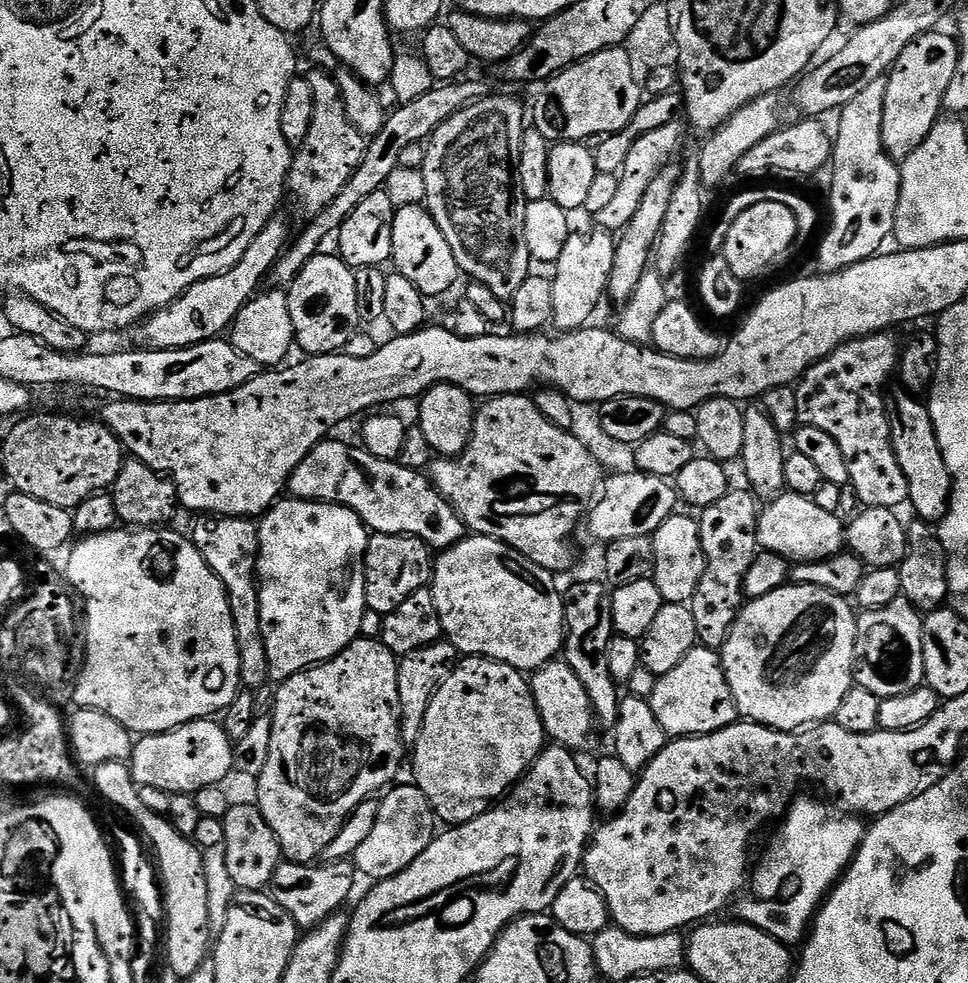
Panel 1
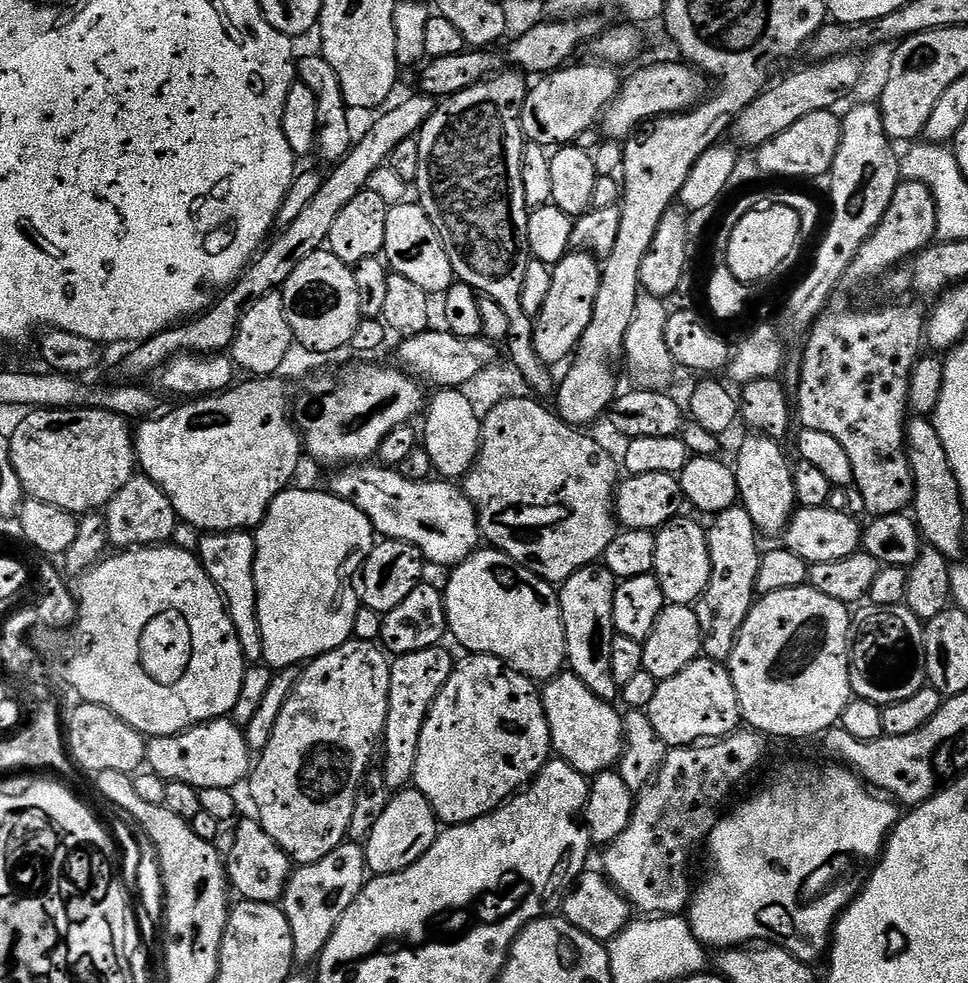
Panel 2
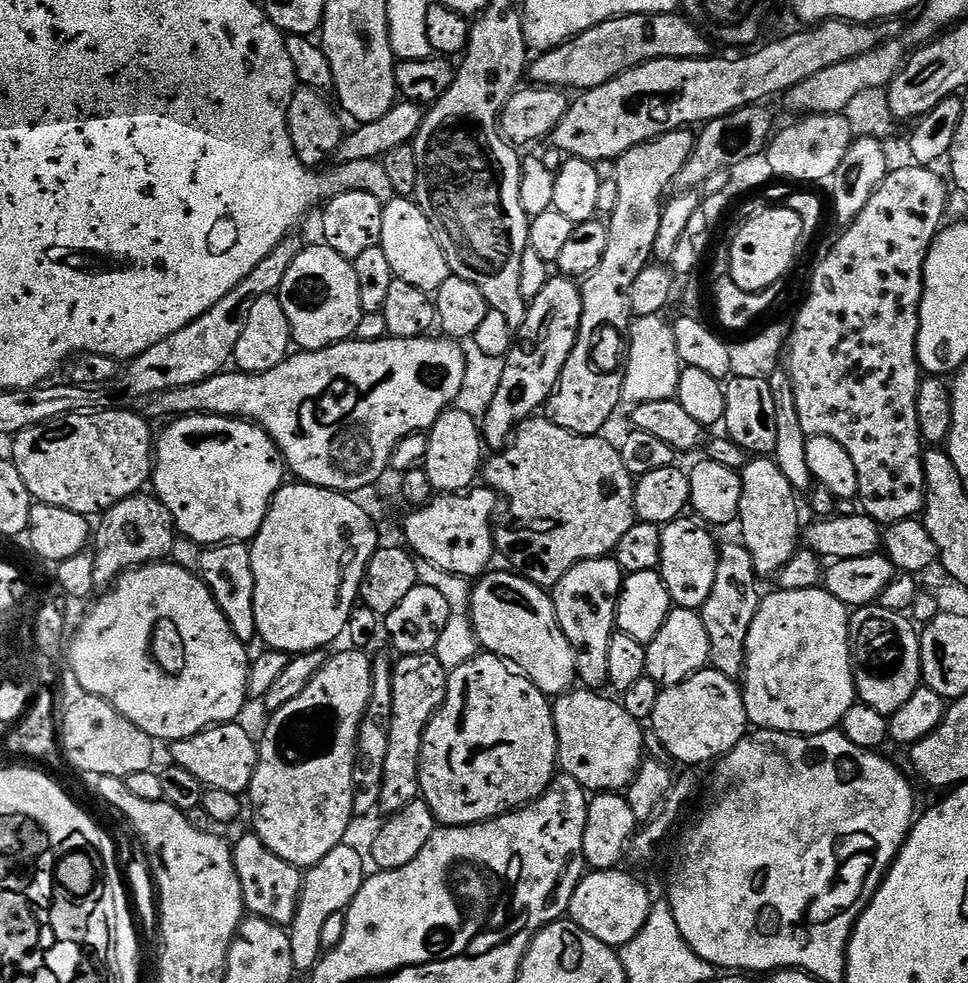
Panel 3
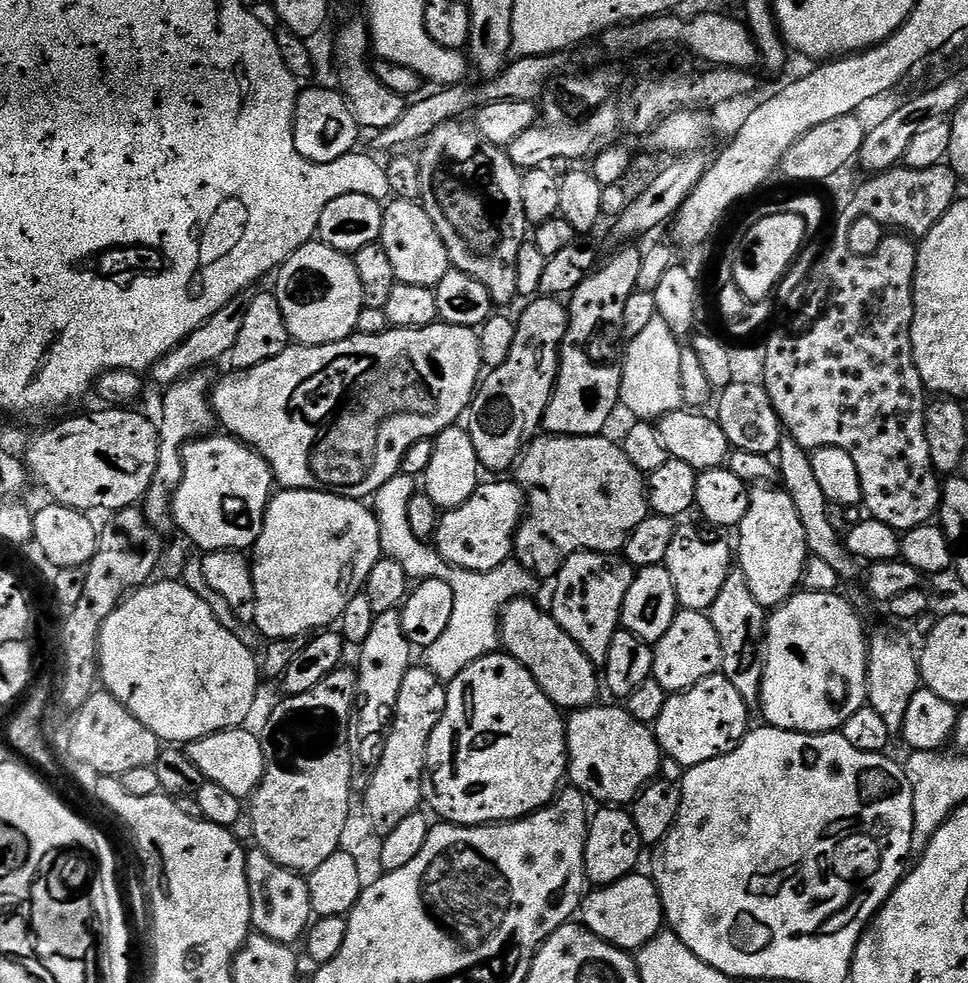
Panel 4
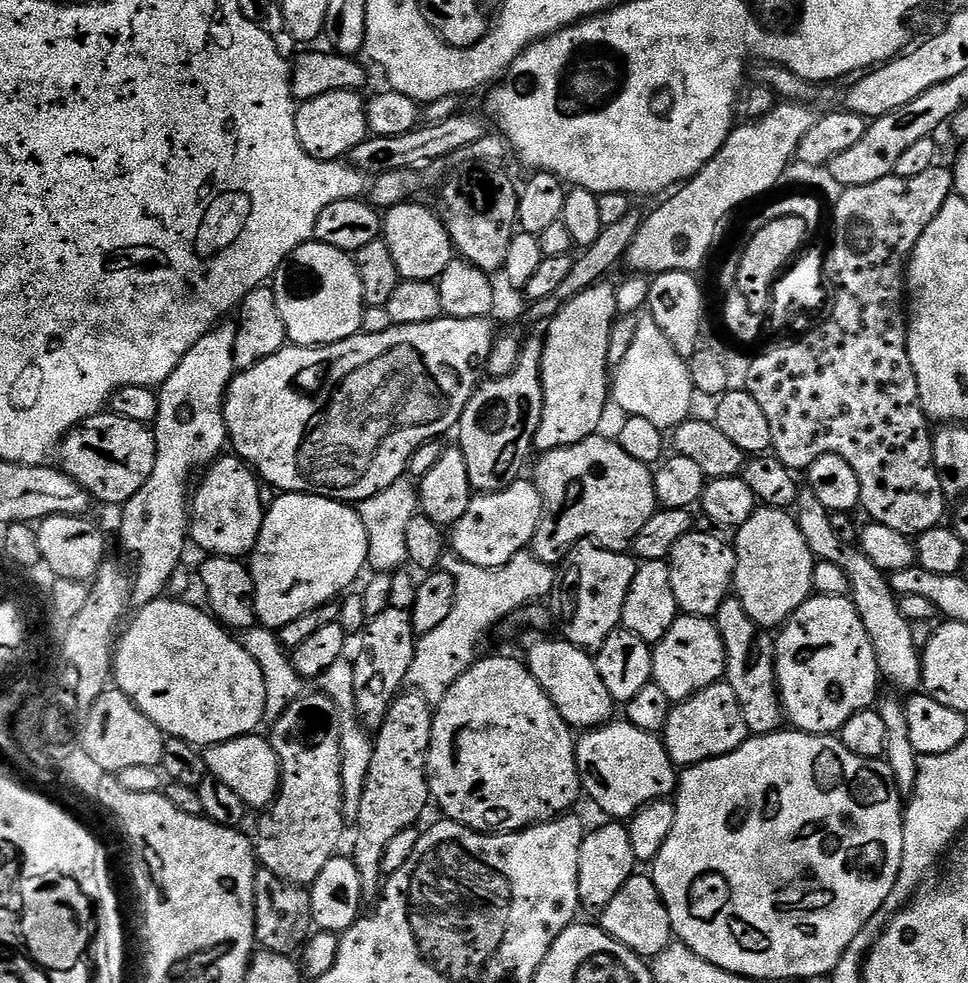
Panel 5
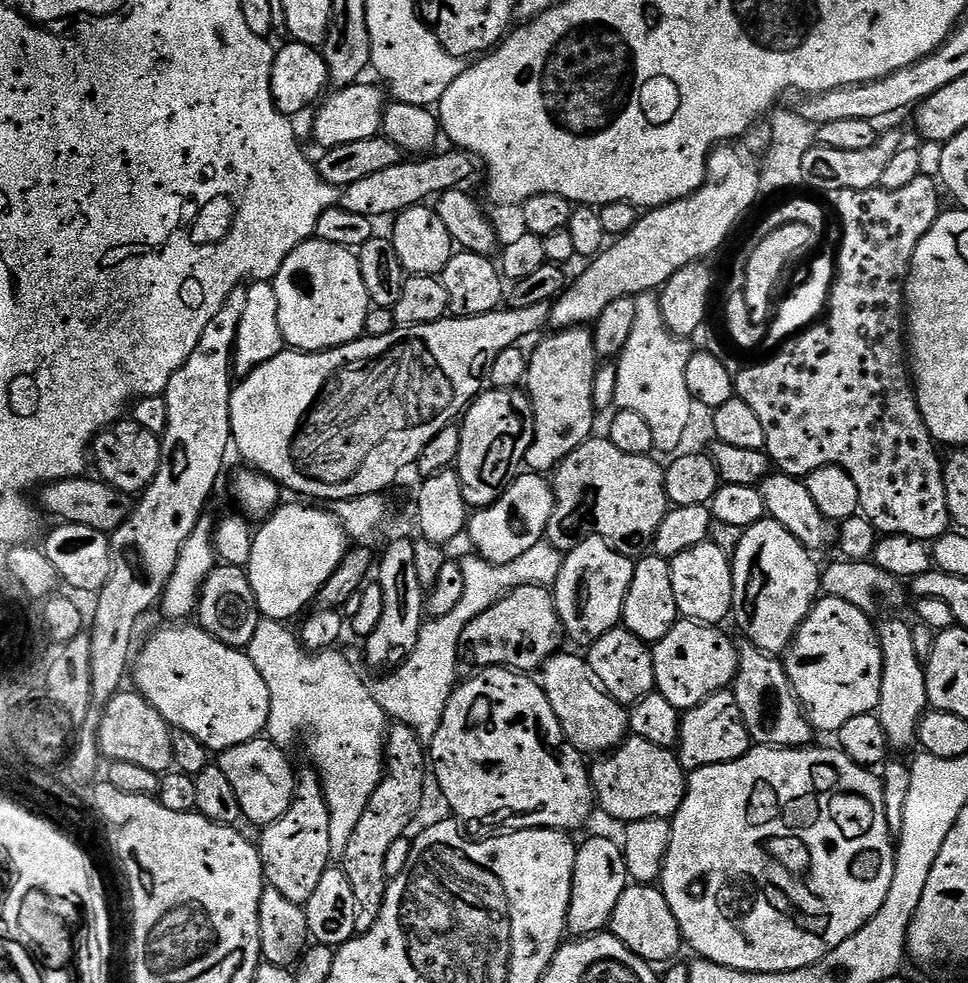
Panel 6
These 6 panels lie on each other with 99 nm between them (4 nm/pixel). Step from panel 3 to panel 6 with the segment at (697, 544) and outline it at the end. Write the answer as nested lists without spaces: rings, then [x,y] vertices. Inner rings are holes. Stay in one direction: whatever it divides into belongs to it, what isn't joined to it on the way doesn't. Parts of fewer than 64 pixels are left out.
[[[705,542],[675,556],[670,570],[670,582],[674,582],[676,611],[685,620],[709,626],[723,625],[724,619],[732,616],[734,578],[729,553],[723,552],[713,542]]]

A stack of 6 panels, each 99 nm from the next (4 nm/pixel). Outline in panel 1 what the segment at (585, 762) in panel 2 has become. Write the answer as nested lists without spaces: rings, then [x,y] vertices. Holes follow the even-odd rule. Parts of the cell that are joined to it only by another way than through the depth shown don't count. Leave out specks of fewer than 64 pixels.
[[[557,658],[531,673],[530,687],[545,737],[552,744],[560,744],[572,749],[573,753],[580,754],[591,742],[592,731],[597,731],[598,721],[586,694],[586,686],[578,682],[578,674],[574,674],[574,670],[563,659]]]

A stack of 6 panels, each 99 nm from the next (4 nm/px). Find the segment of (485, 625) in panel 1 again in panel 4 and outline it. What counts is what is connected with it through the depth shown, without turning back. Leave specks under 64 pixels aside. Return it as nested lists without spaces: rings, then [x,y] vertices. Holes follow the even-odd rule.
[[[532,598],[510,600],[504,605],[500,614],[500,643],[503,651],[512,656],[538,682],[538,686],[561,710],[591,708],[597,703],[596,695],[602,692],[602,680],[598,675],[597,665],[586,658],[586,654],[558,626],[551,611],[539,608]]]

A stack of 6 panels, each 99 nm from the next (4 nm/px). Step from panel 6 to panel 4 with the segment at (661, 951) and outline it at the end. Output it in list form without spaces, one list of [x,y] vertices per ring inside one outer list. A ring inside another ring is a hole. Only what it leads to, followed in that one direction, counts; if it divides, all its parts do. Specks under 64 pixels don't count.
[[[633,874],[613,884],[606,884],[589,891],[580,901],[578,920],[589,932],[606,943],[625,950],[638,950],[646,946],[662,931],[666,921],[660,892],[651,875]]]

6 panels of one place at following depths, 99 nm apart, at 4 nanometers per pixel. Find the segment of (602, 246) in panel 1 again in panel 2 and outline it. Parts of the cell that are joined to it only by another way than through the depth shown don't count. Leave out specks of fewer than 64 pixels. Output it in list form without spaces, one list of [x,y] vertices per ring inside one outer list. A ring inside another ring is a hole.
[[[583,250],[569,251],[552,268],[550,294],[546,294],[546,302],[542,302],[542,310],[534,318],[532,329],[534,350],[543,364],[556,366],[559,360],[567,361],[575,353],[594,314],[594,298],[598,298],[600,270],[597,257]]]

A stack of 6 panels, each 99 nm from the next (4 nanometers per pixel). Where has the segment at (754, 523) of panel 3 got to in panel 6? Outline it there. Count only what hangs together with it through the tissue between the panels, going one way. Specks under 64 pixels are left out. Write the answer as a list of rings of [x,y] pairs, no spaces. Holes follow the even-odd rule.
[[[765,518],[754,526],[743,529],[739,533],[740,541],[736,544],[736,553],[731,553],[732,577],[734,578],[734,598],[732,599],[732,616],[740,627],[743,639],[752,644],[758,650],[773,654],[787,653],[792,645],[792,639],[802,622],[812,612],[820,590],[821,565],[816,565],[817,557],[809,552],[786,526],[782,526],[777,520]]]

